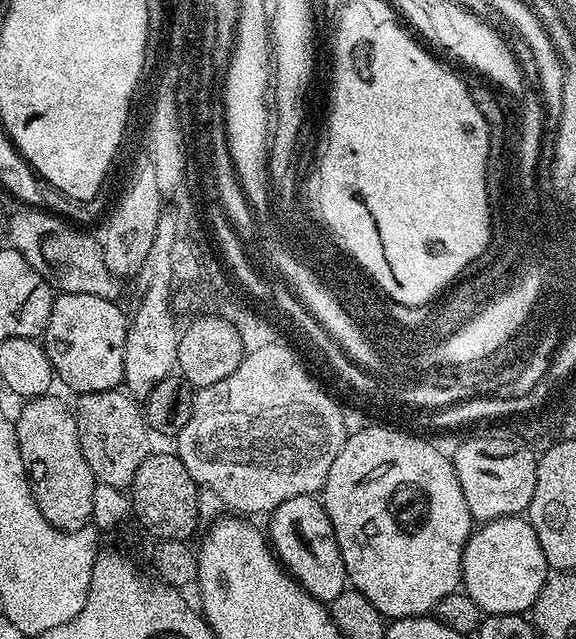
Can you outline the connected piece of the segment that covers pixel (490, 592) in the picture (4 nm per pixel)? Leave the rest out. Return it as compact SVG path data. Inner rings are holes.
M510 515L472 530L463 550L461 587L484 613L522 615L530 612L548 578L549 568L545 553L541 553L541 541L537 541L537 533L526 518Z

